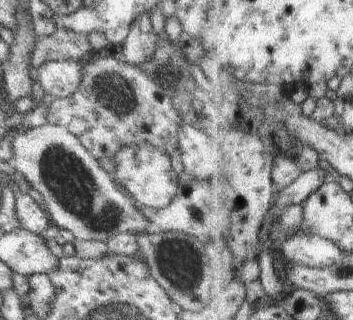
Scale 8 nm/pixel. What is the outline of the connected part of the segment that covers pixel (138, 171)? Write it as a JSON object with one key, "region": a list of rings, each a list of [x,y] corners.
{"region":[[[124,145],[116,157],[116,172],[113,174],[123,191],[141,204],[152,209],[167,207],[174,200],[180,179],[172,169],[170,158],[162,149],[150,145]]]}

